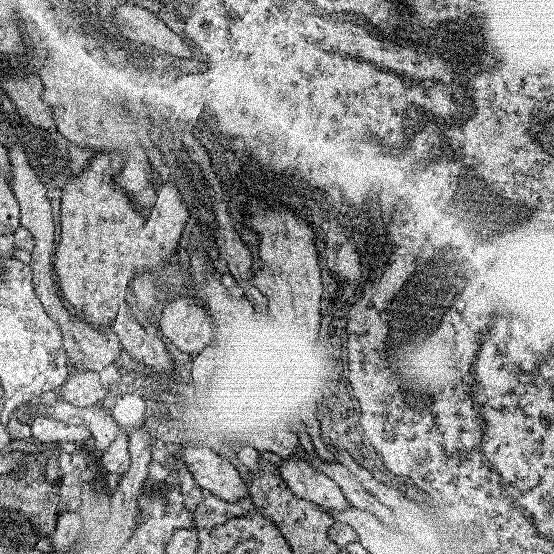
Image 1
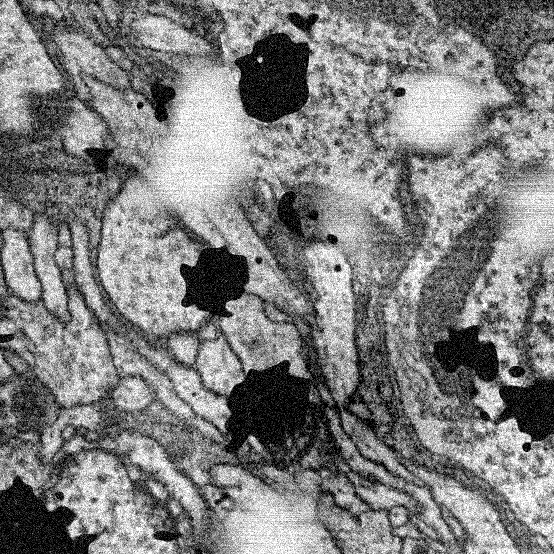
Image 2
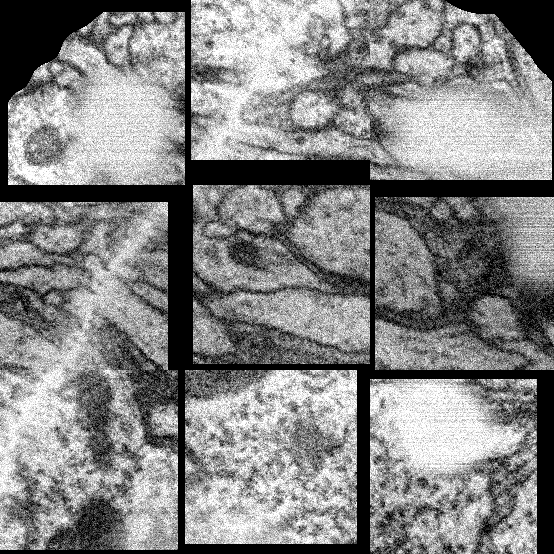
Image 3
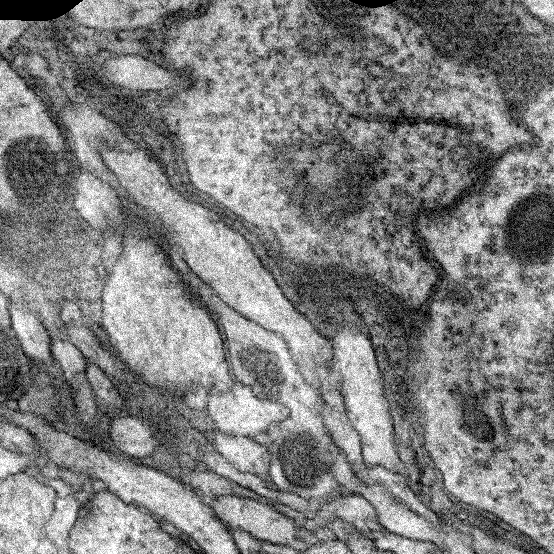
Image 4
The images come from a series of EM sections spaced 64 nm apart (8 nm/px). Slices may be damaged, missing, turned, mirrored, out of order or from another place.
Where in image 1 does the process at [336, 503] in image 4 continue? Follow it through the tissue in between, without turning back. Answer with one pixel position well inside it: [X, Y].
[309, 486]

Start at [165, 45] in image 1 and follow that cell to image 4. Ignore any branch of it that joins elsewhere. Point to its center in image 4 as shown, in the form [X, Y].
[129, 72]

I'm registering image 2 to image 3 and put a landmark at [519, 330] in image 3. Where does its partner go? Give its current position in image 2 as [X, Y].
[82, 120]

